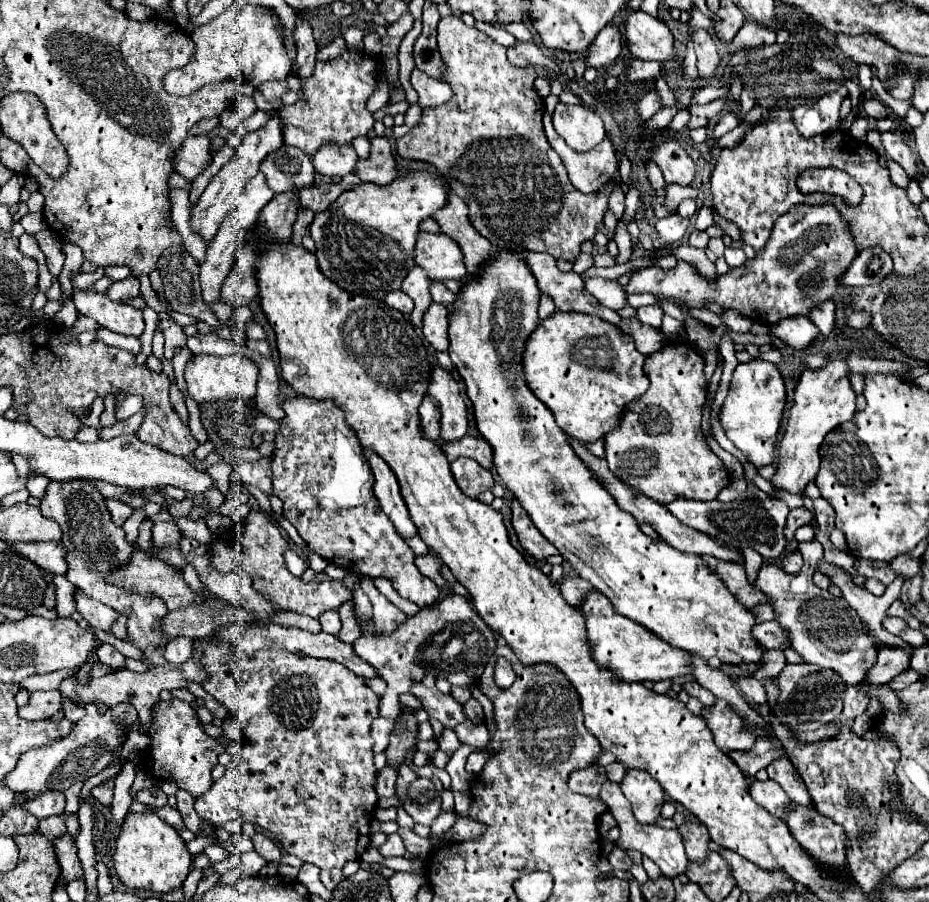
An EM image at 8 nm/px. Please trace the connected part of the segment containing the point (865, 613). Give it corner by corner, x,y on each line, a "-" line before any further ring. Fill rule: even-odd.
825,558
817,564
817,570
823,572
825,576
829,576
829,580
831,580
835,586
841,588
843,598
847,600
847,604
849,604
853,610
857,610
859,618
869,626
869,632
871,632
871,636
873,636
875,640
897,642
897,638
895,638
893,634
889,634
889,632
881,626
881,622
883,622
883,618
887,616
887,614
885,614
887,608
899,598
901,586
903,586
903,582
907,580
907,576
899,574
899,576
887,586
885,594
877,598
877,596
873,596
871,592
867,592
865,588
855,586
853,580
851,580
851,576
849,576
847,572
843,572
839,566
827,562

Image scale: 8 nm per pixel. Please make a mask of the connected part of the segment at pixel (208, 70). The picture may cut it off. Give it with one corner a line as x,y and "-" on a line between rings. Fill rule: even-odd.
245,2
233,4
233,8
225,10
221,16
211,22
199,26
191,40
195,44
195,52
191,62
179,70
173,70
165,78
165,90
175,96
185,96
195,92
199,86
215,80
241,80
261,86
269,80
285,80
291,64
285,54
283,38
275,28
275,20
267,8
263,12
245,10

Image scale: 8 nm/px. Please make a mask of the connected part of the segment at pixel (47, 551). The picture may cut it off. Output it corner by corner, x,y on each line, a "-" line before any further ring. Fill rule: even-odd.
13,542
15,550
53,574
67,574
67,560
61,542

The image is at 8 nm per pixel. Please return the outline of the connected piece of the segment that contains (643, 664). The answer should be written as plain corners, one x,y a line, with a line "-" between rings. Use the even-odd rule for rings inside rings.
591,592
587,600
581,604
585,612
585,622
587,622
587,636
593,646
595,662
599,662
605,668
615,670
623,680
629,682
645,682
645,680
667,680
667,678
677,678
691,674
691,654
685,650
675,650
667,646
661,638
655,638
649,630
643,630
641,626
635,626
629,618
623,618
617,614
603,598
603,594

